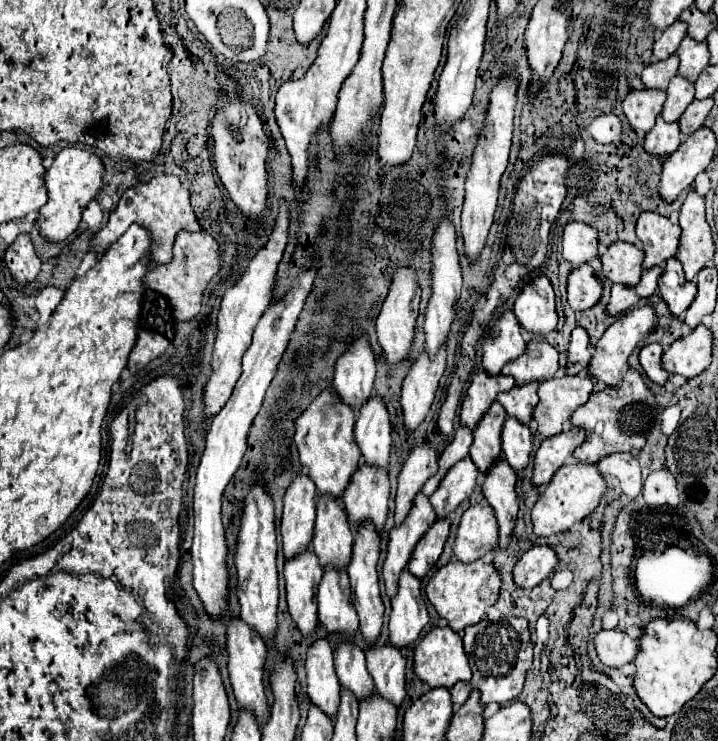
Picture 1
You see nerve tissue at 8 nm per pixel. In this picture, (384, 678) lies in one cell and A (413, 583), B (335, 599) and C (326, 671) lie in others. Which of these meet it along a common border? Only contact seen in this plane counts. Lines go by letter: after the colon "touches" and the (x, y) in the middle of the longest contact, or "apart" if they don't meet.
A: touches (395, 646)
B: apart
C: apart

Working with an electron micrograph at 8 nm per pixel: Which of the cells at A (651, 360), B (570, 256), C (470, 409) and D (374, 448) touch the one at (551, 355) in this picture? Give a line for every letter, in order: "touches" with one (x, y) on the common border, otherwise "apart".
A: apart
B: apart
C: touches (510, 376)
D: apart

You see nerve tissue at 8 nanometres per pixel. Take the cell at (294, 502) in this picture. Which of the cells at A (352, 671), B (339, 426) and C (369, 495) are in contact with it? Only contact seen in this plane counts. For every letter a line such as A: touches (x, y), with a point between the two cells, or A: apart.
A: apart
B: touches (313, 482)
C: apart

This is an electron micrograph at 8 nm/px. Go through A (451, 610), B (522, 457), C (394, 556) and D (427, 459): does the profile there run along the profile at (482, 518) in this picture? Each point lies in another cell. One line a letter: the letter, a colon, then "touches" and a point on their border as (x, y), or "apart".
A: touches (467, 562)
B: apart
C: apart
D: apart

